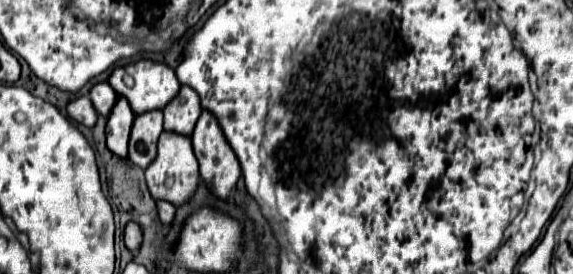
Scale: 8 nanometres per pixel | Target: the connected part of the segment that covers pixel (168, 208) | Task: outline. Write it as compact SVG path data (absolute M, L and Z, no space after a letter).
M158 199L158 201L156 201L156 207L158 207L158 215L160 215L162 223L170 225L172 219L174 219L174 205L168 203L168 201L160 201L160 199Z

